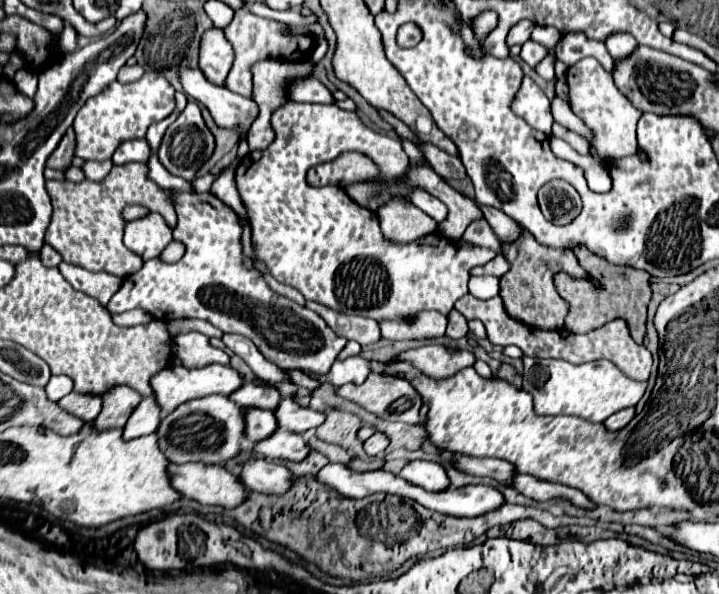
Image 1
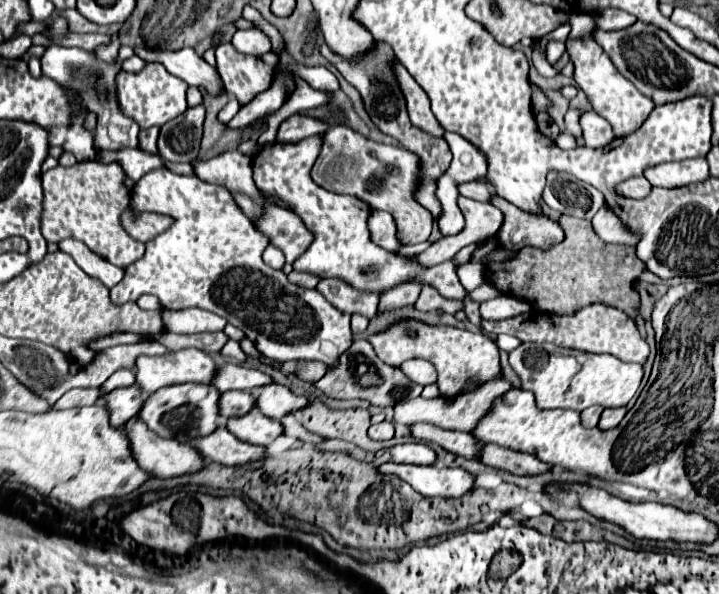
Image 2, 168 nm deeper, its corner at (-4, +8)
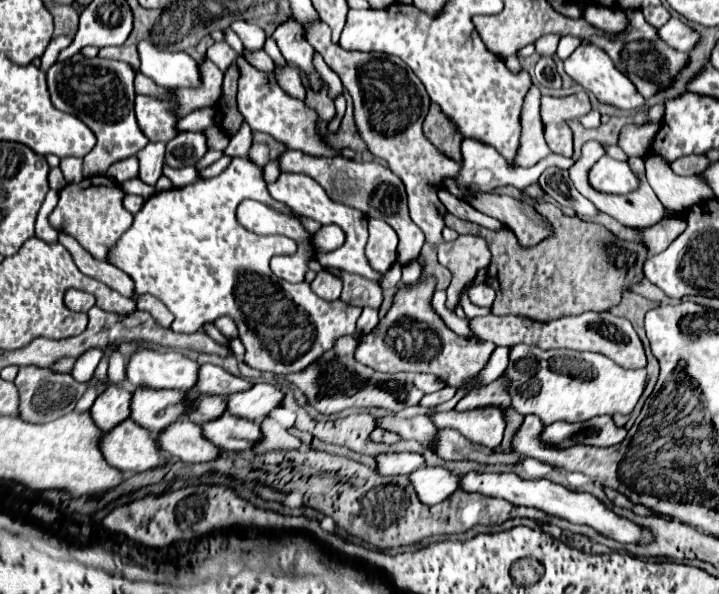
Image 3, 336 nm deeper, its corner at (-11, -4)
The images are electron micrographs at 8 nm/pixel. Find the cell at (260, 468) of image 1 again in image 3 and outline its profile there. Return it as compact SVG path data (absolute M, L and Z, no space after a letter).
M182 420L180 424L172 424L172 428L158 436L162 452L186 462L186 464L202 464L208 460L220 458L222 450L212 444L202 434L202 424Z

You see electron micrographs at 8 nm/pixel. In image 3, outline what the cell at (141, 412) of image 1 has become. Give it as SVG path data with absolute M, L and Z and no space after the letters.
M110 386L104 394L100 394L90 408L94 424L102 432L110 432L114 426L130 418L130 404L132 404L132 392L124 388Z

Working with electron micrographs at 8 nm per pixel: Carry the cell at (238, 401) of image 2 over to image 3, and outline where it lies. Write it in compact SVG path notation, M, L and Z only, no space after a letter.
M200 396L200 408L196 408L196 416L188 416L192 422L210 422L218 420L226 412L226 398L222 396Z

